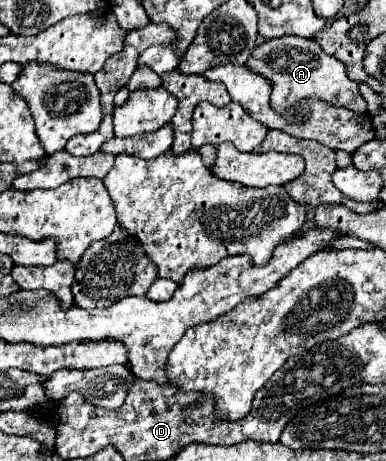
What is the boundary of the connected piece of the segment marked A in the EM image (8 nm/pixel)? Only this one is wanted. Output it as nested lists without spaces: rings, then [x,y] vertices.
[[[302,37],[268,39],[252,51],[250,59],[246,61],[246,67],[272,83],[270,107],[274,107],[274,111],[278,113],[284,113],[286,109],[298,105],[302,99],[320,99],[328,105],[342,105],[354,113],[368,113],[366,101],[358,93],[356,83],[348,79],[344,65],[338,59],[326,55],[322,47],[318,47],[318,43],[314,43],[312,39]]]

